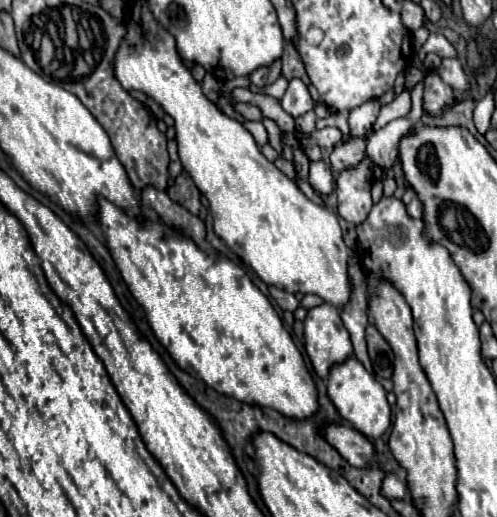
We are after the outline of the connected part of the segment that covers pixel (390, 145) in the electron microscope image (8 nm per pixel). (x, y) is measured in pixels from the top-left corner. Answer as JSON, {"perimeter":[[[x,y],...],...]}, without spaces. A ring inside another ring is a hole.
{"perimeter":[[[418,82],[418,86],[412,92],[412,108],[410,108],[410,112],[406,116],[402,116],[402,118],[392,120],[382,130],[374,132],[368,138],[366,154],[378,166],[390,168],[396,162],[396,158],[398,158],[400,140],[410,136],[414,126],[420,122],[420,116],[422,116],[422,82]]]}

